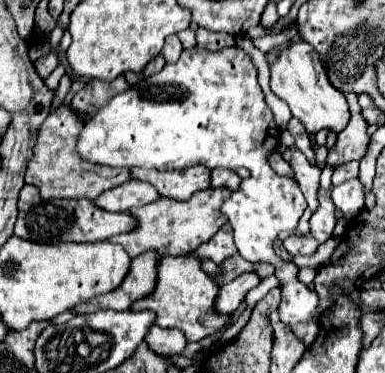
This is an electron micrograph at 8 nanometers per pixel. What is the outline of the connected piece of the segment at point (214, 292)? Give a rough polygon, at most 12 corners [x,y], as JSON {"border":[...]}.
{"border":[[163,257],[155,291],[131,309],[187,341],[225,329],[219,283],[193,257]]}

